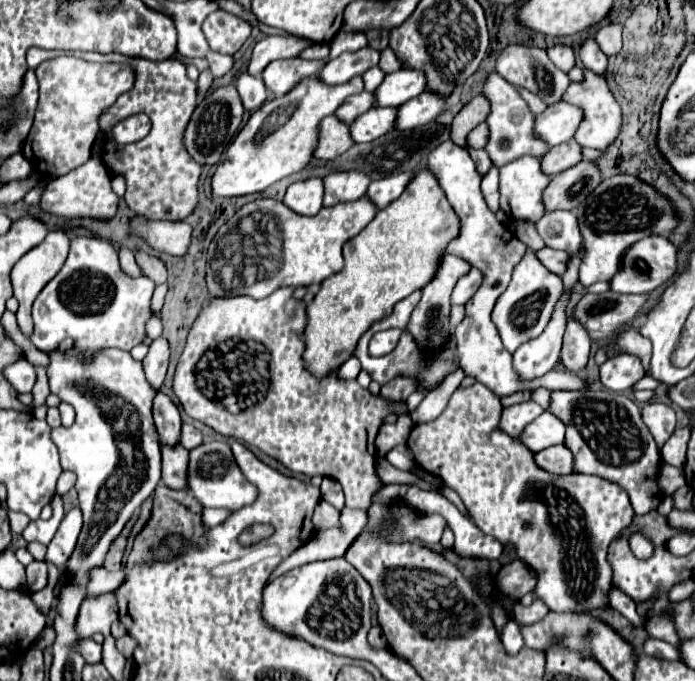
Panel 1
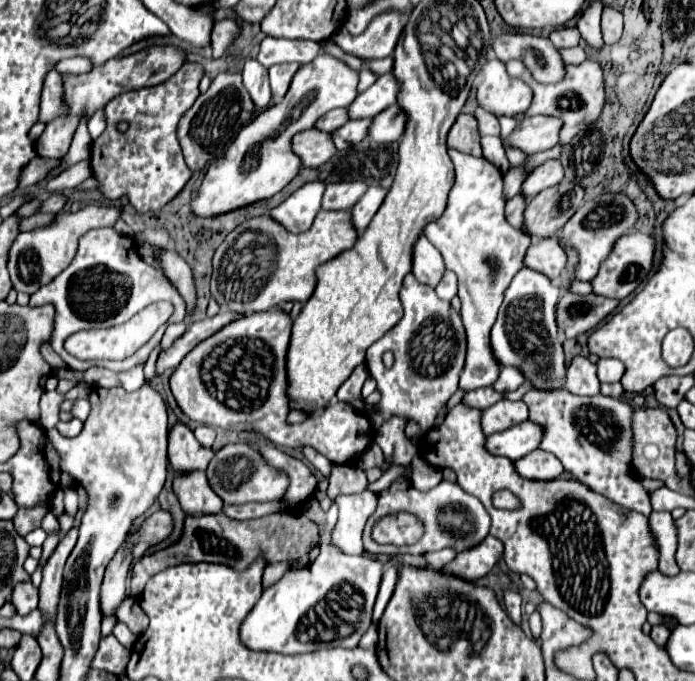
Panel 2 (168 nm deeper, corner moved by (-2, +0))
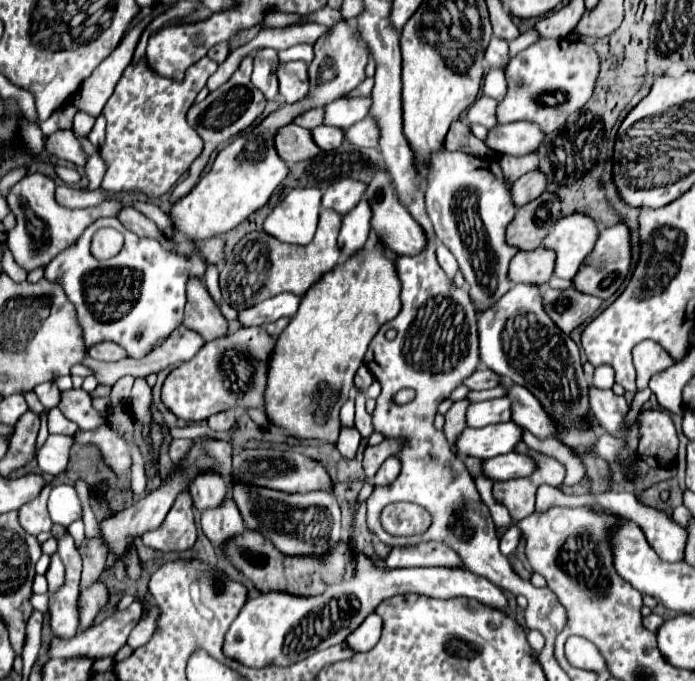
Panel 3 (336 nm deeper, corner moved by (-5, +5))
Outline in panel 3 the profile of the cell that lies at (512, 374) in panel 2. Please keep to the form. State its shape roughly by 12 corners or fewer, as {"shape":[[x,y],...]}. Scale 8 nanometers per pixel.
{"shape":[[480,366],[462,384],[470,390],[494,388],[502,382],[490,368]]}

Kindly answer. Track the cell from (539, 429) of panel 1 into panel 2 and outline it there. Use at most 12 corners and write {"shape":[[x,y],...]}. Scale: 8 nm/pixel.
{"shape":[[523,421],[487,437],[493,455],[521,459],[543,441],[543,427]]}

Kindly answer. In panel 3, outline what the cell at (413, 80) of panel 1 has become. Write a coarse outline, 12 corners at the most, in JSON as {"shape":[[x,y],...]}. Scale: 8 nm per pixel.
{"shape":[[340,98],[324,106],[324,124],[346,128],[370,110],[370,98]]}

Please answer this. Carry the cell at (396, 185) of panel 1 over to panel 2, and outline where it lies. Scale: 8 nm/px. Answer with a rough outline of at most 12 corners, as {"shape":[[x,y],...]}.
{"shape":[[369,187],[351,209],[359,235],[381,207],[385,187]]}

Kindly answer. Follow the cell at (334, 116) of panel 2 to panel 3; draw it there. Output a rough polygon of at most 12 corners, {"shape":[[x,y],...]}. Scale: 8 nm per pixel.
{"shape":[[312,108],[294,118],[294,124],[312,130],[322,124],[324,108]]}

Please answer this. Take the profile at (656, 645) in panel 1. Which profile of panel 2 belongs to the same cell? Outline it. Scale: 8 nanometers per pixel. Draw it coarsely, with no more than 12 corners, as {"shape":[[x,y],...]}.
{"shape":[[665,625],[651,629],[651,639],[659,647],[667,645],[669,631]]}

